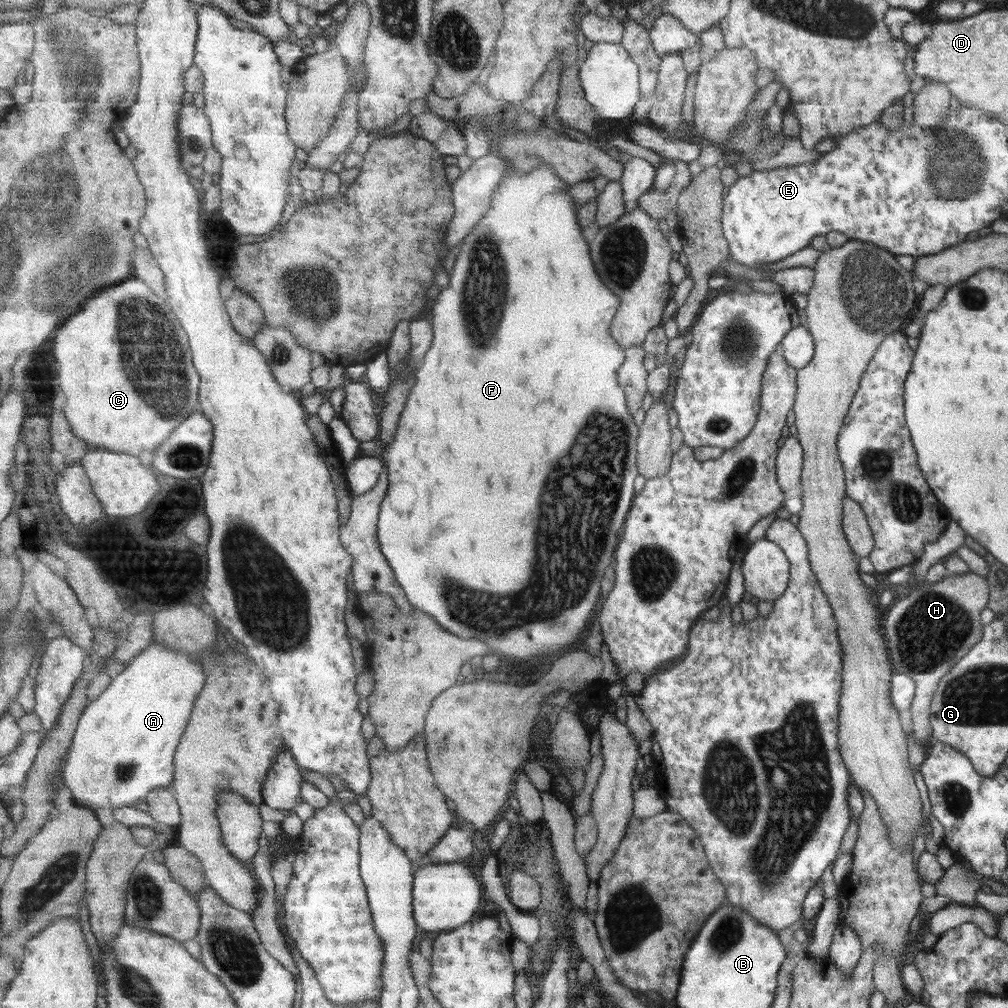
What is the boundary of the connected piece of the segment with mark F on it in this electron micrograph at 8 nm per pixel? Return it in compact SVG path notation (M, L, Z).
M542 162L539 166L535 166L533 170L525 173L517 173L513 170L508 171L501 184L496 188L494 197L492 198L492 205L487 211L487 215L483 217L482 222L475 227L475 232L465 240L463 252L457 258L455 270L453 270L453 278L449 288L445 288L433 308L433 318L430 320L433 325L434 339L432 347L429 349L425 357L425 363L421 368L416 371L418 382L411 389L410 399L407 401L406 410L401 414L399 420L399 427L397 427L397 435L395 436L395 443L387 446L375 447L375 443L362 442L359 450L362 454L369 454L373 452L378 454L377 457L384 462L387 474L389 474L389 488L388 495L385 497L381 505L381 512L378 522L378 539L381 544L381 551L389 561L389 564L395 571L395 576L399 584L404 588L409 602L413 608L426 612L432 616L443 628L453 633L454 635L470 639L479 637L482 641L488 642L493 654L505 655L525 664L531 664L531 660L539 658L539 656L547 656L547 654L561 654L567 652L569 648L573 648L575 643L579 643L579 636L583 632L583 628L590 626L594 618L595 612L601 606L601 599L599 592L601 592L601 582L605 578L605 570L613 564L613 556L619 544L619 530L625 526L625 518L633 506L635 500L635 478L640 475L637 472L637 436L640 434L640 427L637 426L633 416L627 412L627 397L625 389L618 381L618 370L626 359L625 348L623 348L610 331L611 323L621 306L621 299L607 286L596 271L594 260L590 253L590 244L587 243L585 236L583 236L582 226L579 224L579 212L575 208L575 204L569 195L569 184L554 171L552 164Z

